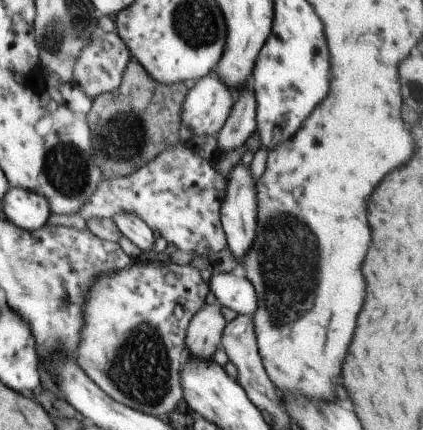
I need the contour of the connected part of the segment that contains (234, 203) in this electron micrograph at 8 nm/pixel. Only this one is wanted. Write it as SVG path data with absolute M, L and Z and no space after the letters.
M238 162L228 174L225 196L221 203L221 222L227 239L227 247L237 258L238 263L245 258L253 244L257 224L257 189L256 180L250 172L250 165Z

